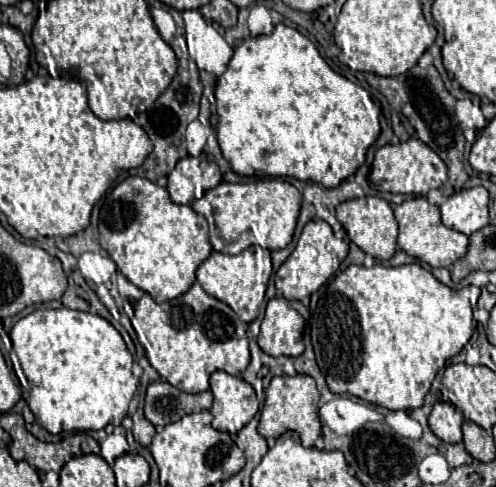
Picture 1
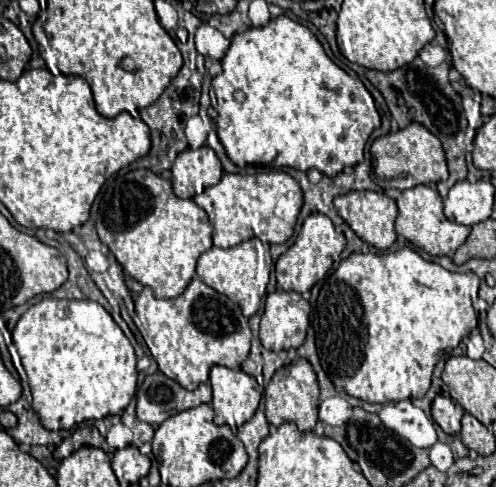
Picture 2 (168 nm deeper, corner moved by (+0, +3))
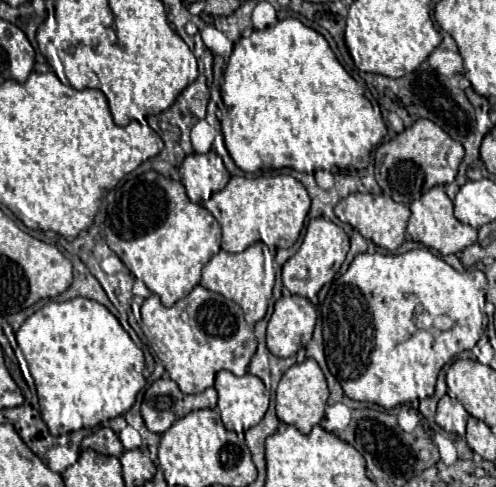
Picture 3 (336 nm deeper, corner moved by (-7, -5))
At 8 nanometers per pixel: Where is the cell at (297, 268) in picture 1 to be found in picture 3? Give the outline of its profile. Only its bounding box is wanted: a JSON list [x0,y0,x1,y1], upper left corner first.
[282,218,350,300]

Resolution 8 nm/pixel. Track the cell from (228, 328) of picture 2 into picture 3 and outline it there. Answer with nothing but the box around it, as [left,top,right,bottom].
[142,286,256,394]

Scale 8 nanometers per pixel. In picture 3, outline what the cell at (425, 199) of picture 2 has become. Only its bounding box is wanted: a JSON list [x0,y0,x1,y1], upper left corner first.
[408,186,478,254]

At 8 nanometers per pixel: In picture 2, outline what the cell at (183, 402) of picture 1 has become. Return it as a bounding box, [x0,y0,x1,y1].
[137,372,211,428]

